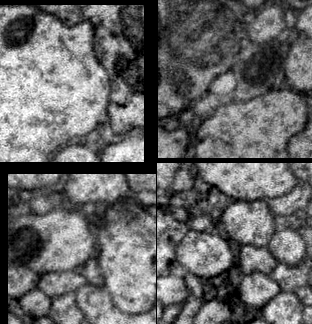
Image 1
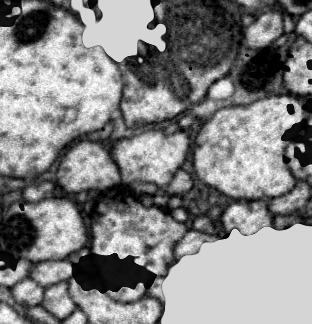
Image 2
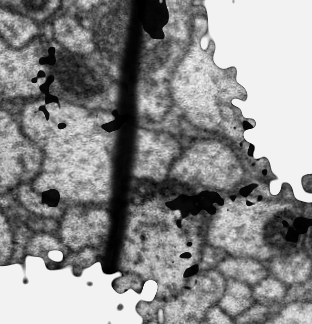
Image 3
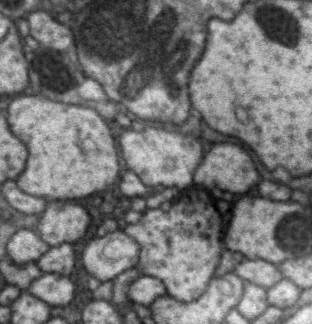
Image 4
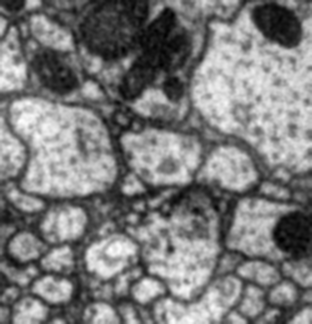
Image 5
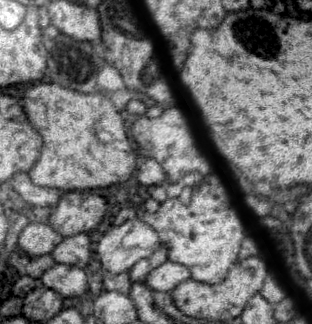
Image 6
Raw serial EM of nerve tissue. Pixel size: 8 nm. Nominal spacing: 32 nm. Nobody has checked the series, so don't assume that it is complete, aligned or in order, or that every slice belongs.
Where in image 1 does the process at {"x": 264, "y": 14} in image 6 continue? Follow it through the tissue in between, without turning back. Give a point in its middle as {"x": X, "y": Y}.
{"x": 6, "y": 84}

